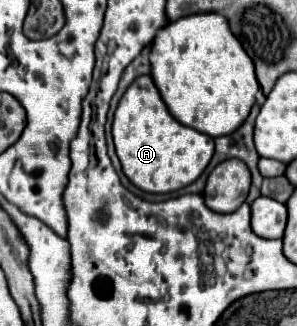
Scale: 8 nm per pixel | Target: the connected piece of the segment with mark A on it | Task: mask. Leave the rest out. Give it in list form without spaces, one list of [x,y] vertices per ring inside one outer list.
[[[150,76],[136,78],[124,92],[114,114],[112,136],[126,178],[136,188],[152,194],[176,192],[192,184],[214,154],[214,140],[210,136],[182,126],[170,116]]]

